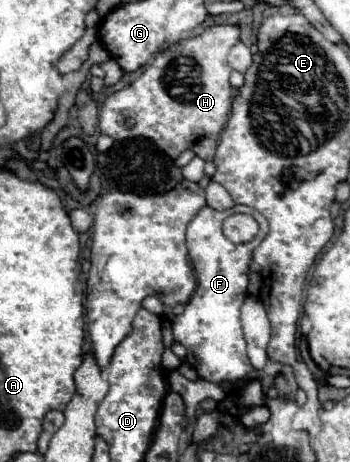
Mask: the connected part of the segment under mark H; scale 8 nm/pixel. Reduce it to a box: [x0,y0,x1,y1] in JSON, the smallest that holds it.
[100,25,240,161]

